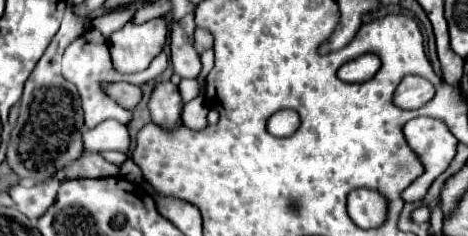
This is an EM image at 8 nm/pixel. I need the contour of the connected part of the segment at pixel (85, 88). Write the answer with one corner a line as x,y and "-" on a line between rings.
89,29
89,31
85,31
79,39
75,39
75,41
65,49
61,73
63,73
63,77
65,77
67,81
71,81
71,83
77,87
77,91
79,91
79,95
81,95
81,99
83,99
85,123
87,123
89,129
93,129
93,127
97,127
97,125
99,125
101,121
105,121
105,119
117,119
117,121
121,121
121,123
129,123
129,119
131,119
131,113
129,113
127,109
119,107
113,99
109,99
109,97
103,93
103,89
101,89
101,85
99,85
101,81
129,81
129,83
133,83
133,85
141,85
141,83
145,83
145,81
157,77
159,73
163,73
165,67
167,67
167,55
165,55
165,51
163,51
163,53
159,53
159,55
153,59
153,63
151,63
143,73
131,75
131,77
119,75
119,73
115,73
115,69
111,67
111,55
109,55
107,39
103,39
99,31

